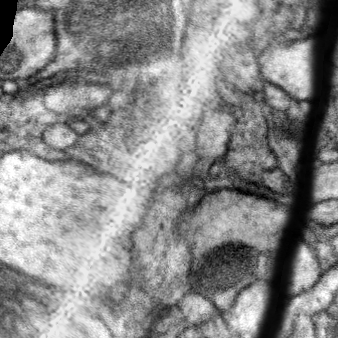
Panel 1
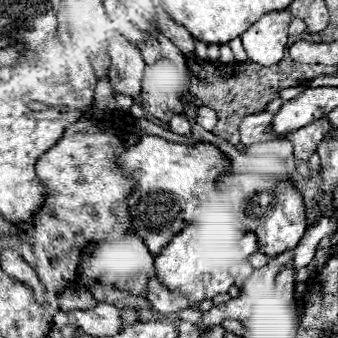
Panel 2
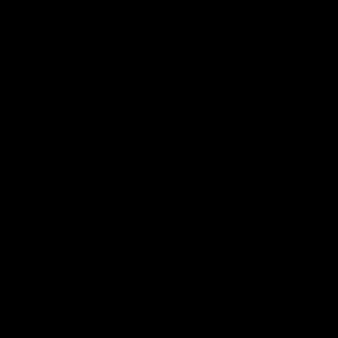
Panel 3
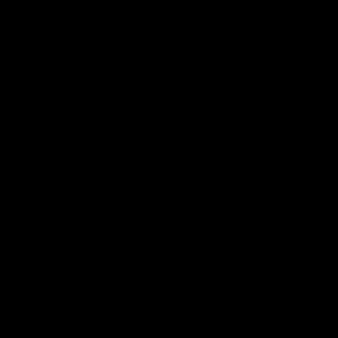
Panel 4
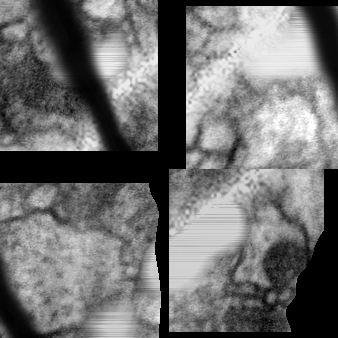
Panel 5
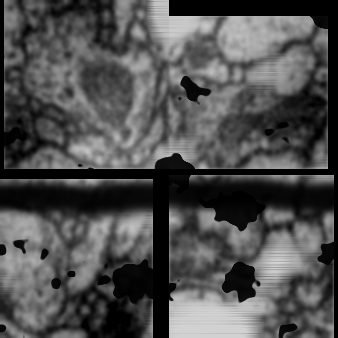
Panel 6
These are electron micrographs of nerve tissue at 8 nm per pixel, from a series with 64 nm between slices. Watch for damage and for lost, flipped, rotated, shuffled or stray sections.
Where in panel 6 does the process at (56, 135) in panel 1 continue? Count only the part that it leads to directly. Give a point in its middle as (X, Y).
(47, 130)

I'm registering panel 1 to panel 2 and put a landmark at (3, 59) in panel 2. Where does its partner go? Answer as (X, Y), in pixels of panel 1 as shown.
(105, 98)

